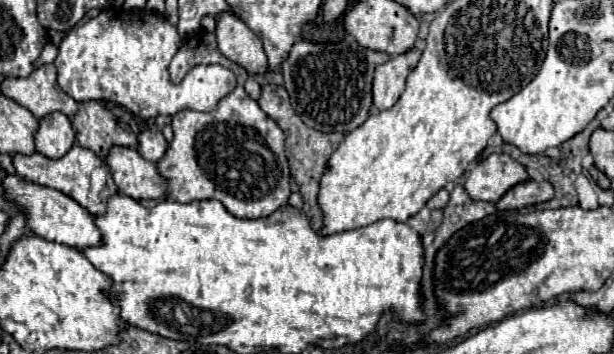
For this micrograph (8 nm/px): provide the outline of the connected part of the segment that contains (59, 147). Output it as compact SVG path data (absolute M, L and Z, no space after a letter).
M56 111L40 119L40 127L36 133L36 151L38 153L50 159L60 159L70 151L74 143L76 143L76 133L66 115Z

